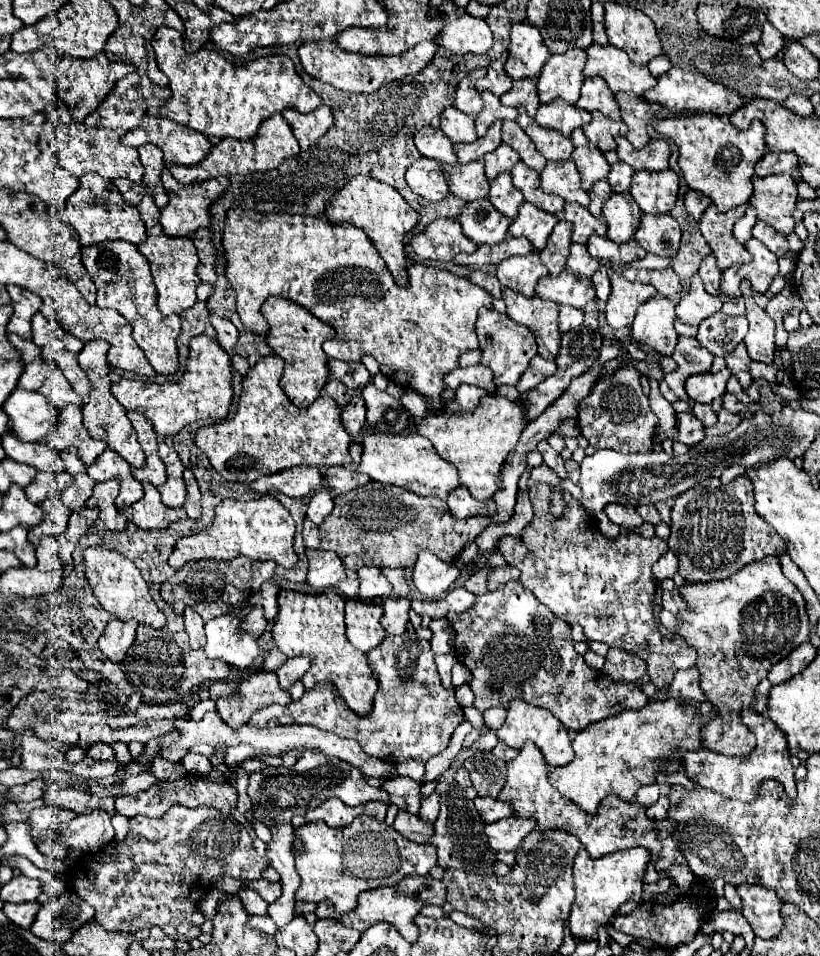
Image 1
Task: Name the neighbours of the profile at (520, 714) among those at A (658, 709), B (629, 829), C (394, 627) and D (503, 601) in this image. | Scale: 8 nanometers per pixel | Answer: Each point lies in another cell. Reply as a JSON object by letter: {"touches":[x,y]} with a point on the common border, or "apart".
{"A":{"touches":[571,759]},"B":{"touches":[538,747]},"C":"apart","D":{"touches":[542,707]}}

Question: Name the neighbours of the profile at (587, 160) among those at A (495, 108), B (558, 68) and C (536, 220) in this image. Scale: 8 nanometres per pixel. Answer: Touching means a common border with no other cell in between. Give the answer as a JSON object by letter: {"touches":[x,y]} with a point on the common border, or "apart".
{"A":"apart","B":"apart","C":"apart"}

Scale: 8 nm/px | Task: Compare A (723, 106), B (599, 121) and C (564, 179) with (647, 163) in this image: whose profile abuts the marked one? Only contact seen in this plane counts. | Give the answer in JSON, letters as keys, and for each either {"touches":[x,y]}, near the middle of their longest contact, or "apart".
{"A":"apart","B":{"touches":[615,141]},"C":"apart"}

